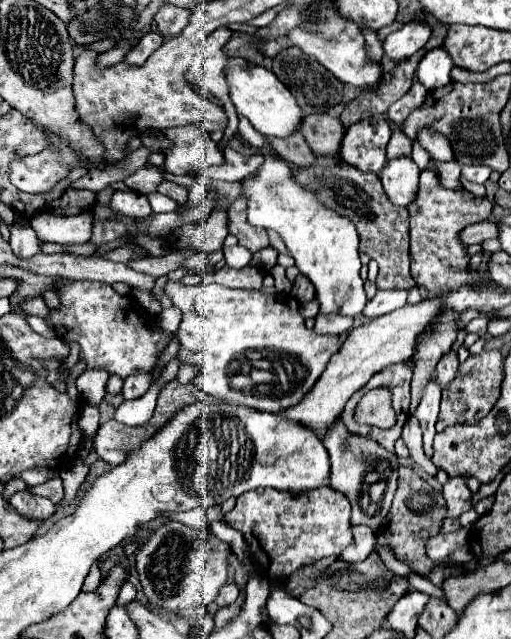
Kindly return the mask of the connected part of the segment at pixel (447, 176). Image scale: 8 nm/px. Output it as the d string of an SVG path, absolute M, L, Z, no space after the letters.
M431 160L431 162L437 166L437 176L445 188L461 190L461 184L459 184L461 166L457 162L435 162L435 160Z

